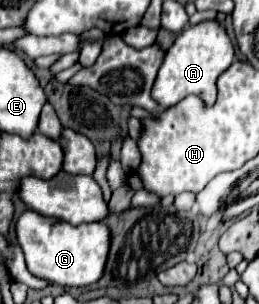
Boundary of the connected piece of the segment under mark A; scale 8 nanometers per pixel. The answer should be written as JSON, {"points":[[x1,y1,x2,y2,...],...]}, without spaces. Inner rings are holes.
{"points":[[218,20,188,26,166,52,164,62,158,70,158,78,152,86,152,98,158,102,162,110,176,106,190,94,200,96,202,102,210,106,216,102,216,80,232,62,234,62,234,48,224,26]]}

